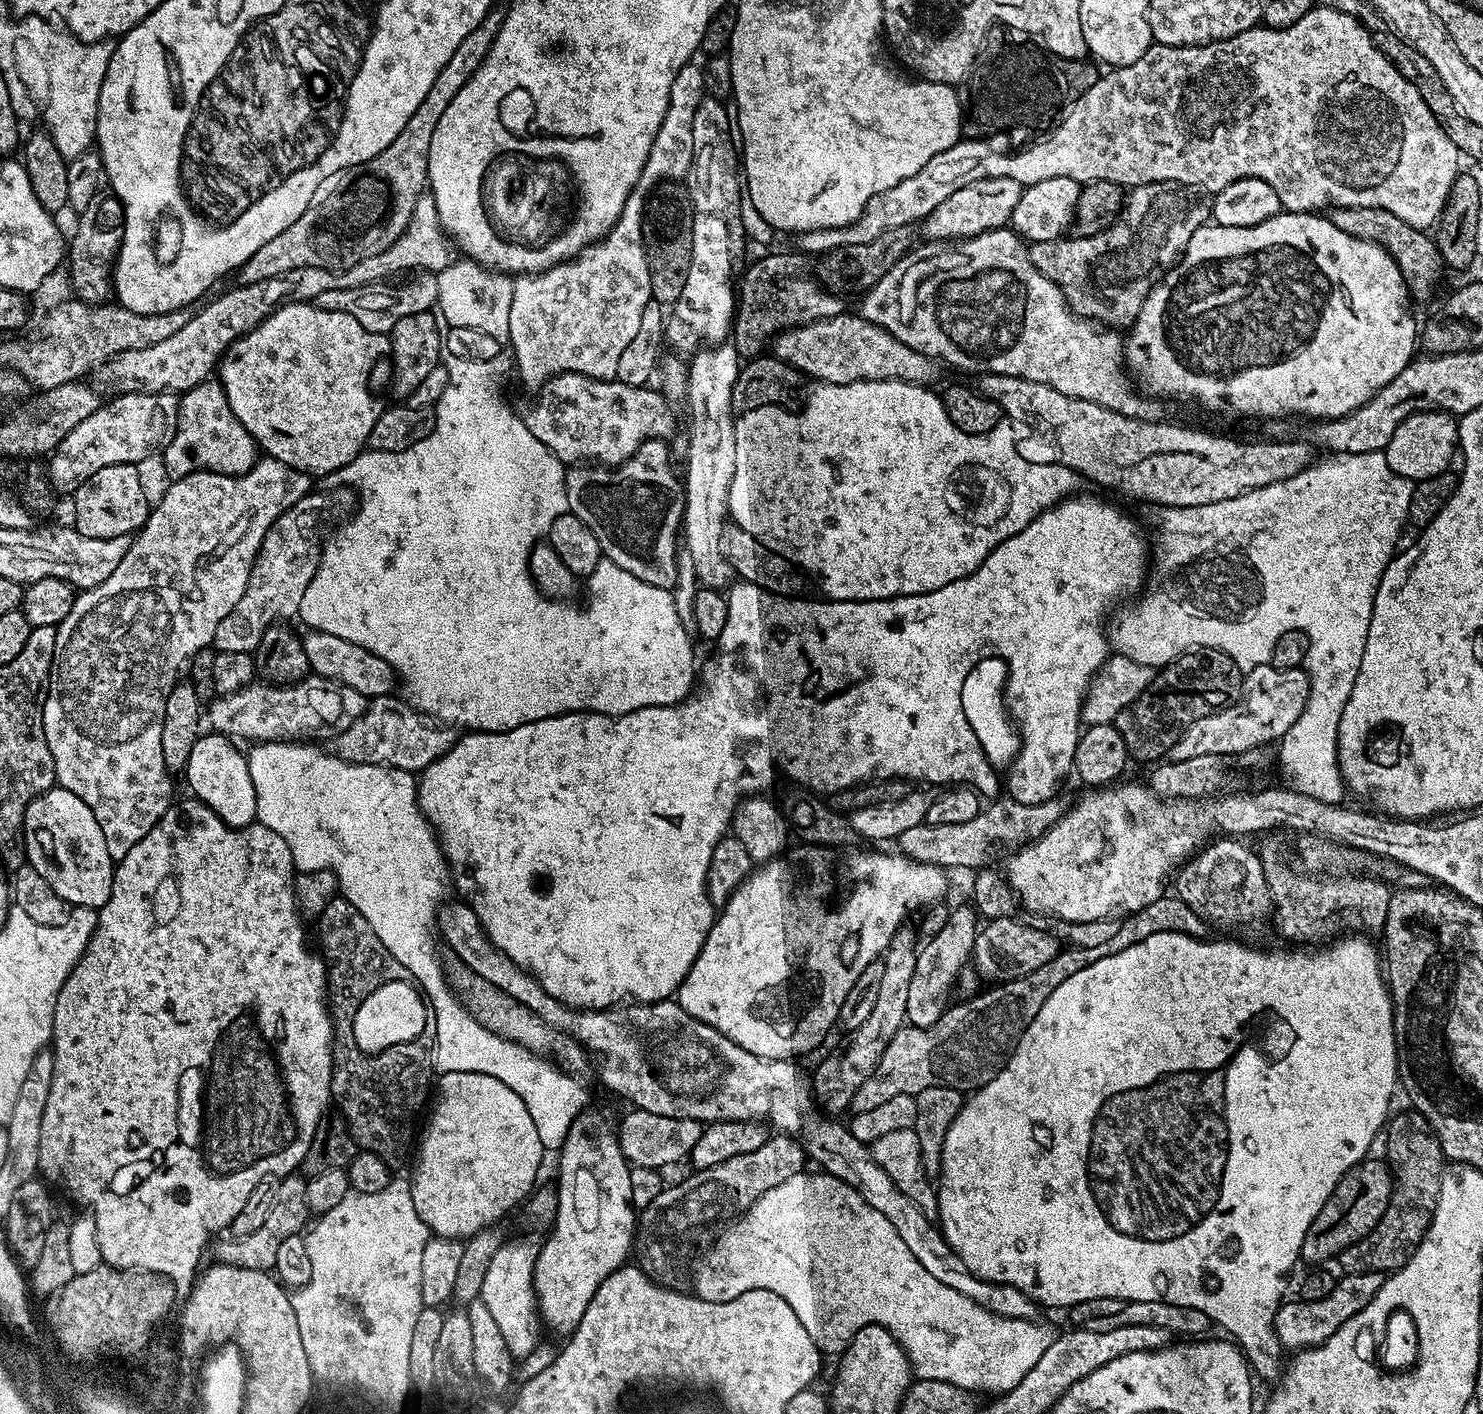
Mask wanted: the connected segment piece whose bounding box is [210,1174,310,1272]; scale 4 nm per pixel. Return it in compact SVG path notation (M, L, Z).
M289 1174L283 1177L278 1186L278 1195L266 1216L266 1222L252 1234L232 1236L227 1238L228 1240L217 1239L210 1248L210 1256L211 1252L213 1256L211 1259L221 1264L238 1266L246 1270L272 1272L278 1262L278 1250L282 1247L282 1241L291 1236L301 1235L309 1223L310 1213L306 1202L307 1185L308 1181L303 1175Z

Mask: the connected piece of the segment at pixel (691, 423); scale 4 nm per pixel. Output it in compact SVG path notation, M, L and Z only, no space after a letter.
M720 342L715 346L704 346L691 353L688 367L688 436L686 435L686 461L688 469L682 472L684 485L684 523L682 542L694 558L697 581L705 588L724 590L733 583L734 573L730 562L724 557L724 530L729 523L728 495L730 482L734 482L734 438L736 437L737 413L732 407L732 390L742 367L742 357L735 343Z

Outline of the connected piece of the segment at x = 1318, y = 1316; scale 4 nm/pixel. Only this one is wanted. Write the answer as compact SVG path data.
M1349 1272L1341 1275L1336 1285L1326 1298L1317 1301L1304 1301L1299 1298L1289 1299L1281 1304L1276 1312L1276 1338L1285 1349L1303 1350L1305 1348L1317 1348L1338 1326L1342 1326L1358 1310L1370 1306L1374 1294L1383 1286L1385 1277L1378 1272Z

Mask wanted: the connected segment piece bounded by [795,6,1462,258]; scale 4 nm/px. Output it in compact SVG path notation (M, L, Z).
M1317 6L1311 8L1302 18L1298 18L1298 22L1285 28L1257 26L1242 34L1234 34L1234 38L1213 40L1210 44L1187 44L1183 48L1153 43L1138 62L1105 72L1101 80L1094 81L1076 101L1075 99L1071 101L1072 109L1070 104L1067 111L1059 117L1060 125L1045 140L1040 140L1037 144L1022 149L1021 152L999 152L984 140L961 138L954 146L950 146L950 150L934 154L934 158L930 158L930 162L926 162L926 166L922 166L918 174L910 174L902 182L898 182L898 186L890 186L890 190L874 194L874 198L870 198L870 202L866 204L866 210L862 210L862 214L852 224L841 228L819 228L799 233L795 237L796 244L800 247L797 249L809 257L820 258L824 253L833 252L836 248L869 244L874 242L874 238L878 238L878 234L886 234L886 230L898 230L898 226L923 222L941 202L946 202L946 198L954 194L954 190L962 190L962 186L970 186L970 182L978 182L982 178L1014 178L1014 182L1025 186L1034 182L1046 182L1046 178L1074 178L1081 182L1105 180L1121 186L1153 184L1165 180L1185 184L1205 194L1226 190L1230 182L1238 182L1242 178L1262 178L1262 182L1270 182L1270 186L1274 186L1280 199L1280 207L1285 212L1316 214L1321 210L1342 206L1378 206L1378 210L1390 210L1390 214L1402 218L1402 222L1410 222L1410 226L1428 230L1439 221L1440 215L1444 212L1450 186L1462 168L1461 152L1456 149L1454 142L1450 142L1450 138L1446 138L1446 130L1438 126L1434 114L1430 114L1430 106L1422 102L1422 94L1418 94L1418 90L1414 90L1414 86L1410 86L1410 82L1393 66L1390 58L1386 58L1386 54L1378 50L1361 20L1342 10Z

